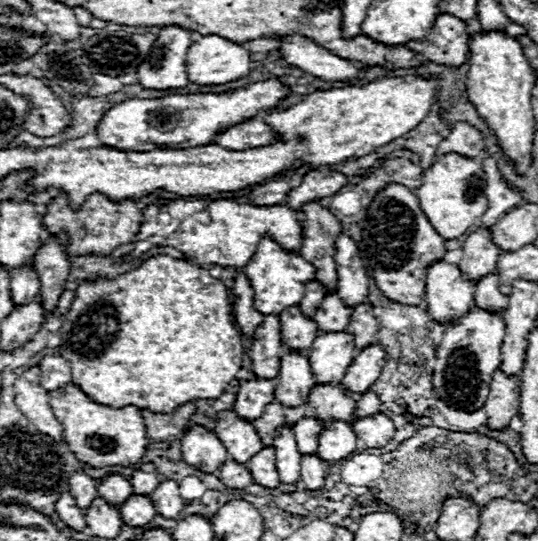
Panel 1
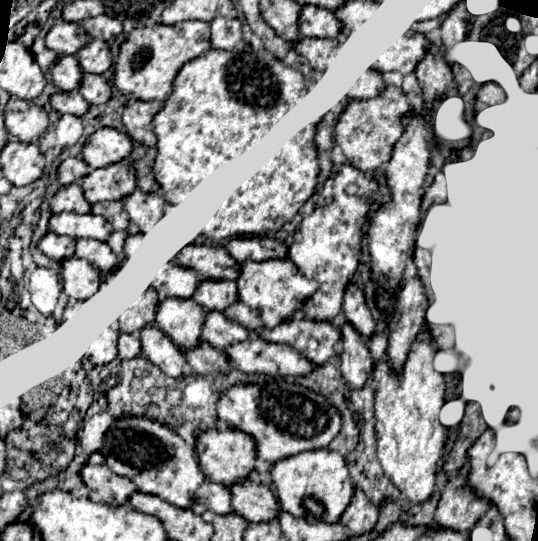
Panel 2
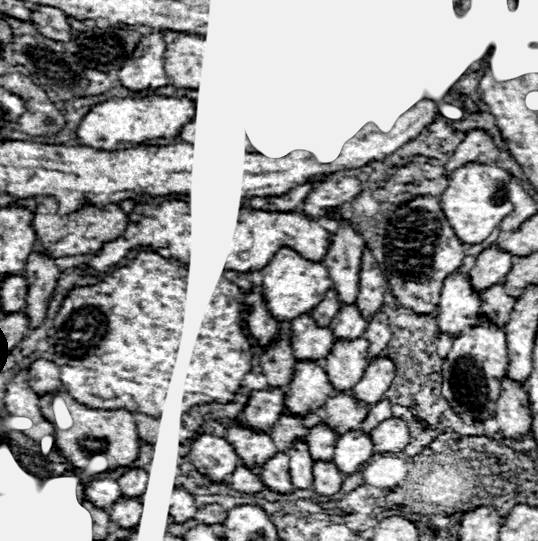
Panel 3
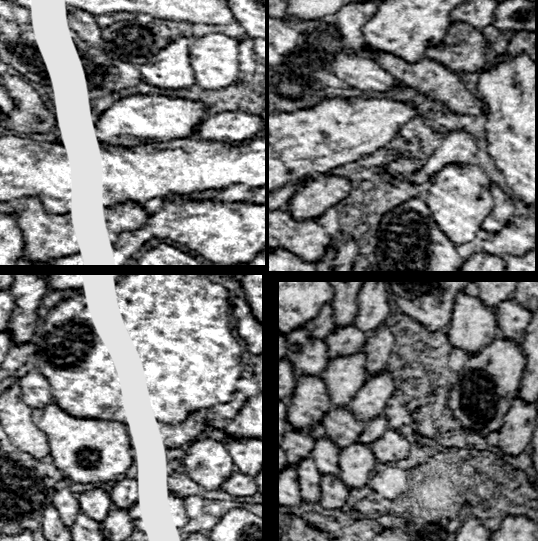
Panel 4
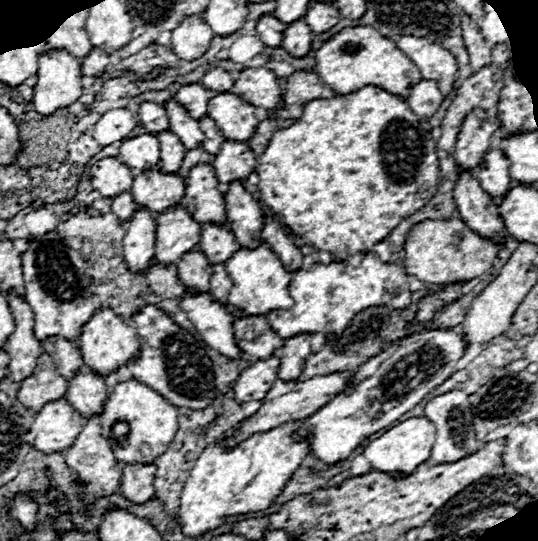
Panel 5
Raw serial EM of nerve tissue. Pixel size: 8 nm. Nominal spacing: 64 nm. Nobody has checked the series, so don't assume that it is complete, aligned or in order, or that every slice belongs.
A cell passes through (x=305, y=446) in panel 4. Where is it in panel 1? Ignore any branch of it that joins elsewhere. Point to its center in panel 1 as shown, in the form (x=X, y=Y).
(x=266, y=428)

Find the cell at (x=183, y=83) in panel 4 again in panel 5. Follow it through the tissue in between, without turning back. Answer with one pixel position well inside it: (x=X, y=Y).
(x=450, y=415)

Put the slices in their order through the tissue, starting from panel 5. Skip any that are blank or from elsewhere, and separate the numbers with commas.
5, 2, 1, 3, 4

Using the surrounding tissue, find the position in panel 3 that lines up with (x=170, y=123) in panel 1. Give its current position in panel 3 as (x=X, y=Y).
(x=150, y=121)

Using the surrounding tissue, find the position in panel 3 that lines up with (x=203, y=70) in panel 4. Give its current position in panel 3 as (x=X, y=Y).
(x=176, y=75)

